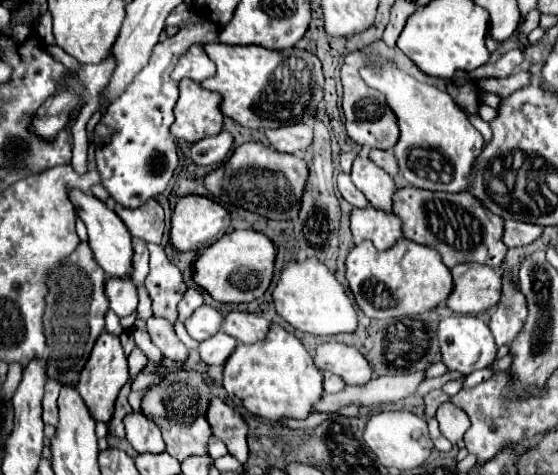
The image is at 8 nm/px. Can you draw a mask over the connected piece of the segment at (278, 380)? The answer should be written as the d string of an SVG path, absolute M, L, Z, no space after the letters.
M270 324L268 336L264 340L260 340L256 344L238 344L238 348L232 352L232 356L228 356L228 360L224 362L222 384L224 384L230 400L234 402L234 406L248 410L250 414L260 416L270 422L278 422L280 416L282 418L298 418L298 420L306 418L312 412L310 406L322 396L322 372L314 366L314 362L310 360L310 354L302 346L302 342L278 324Z

